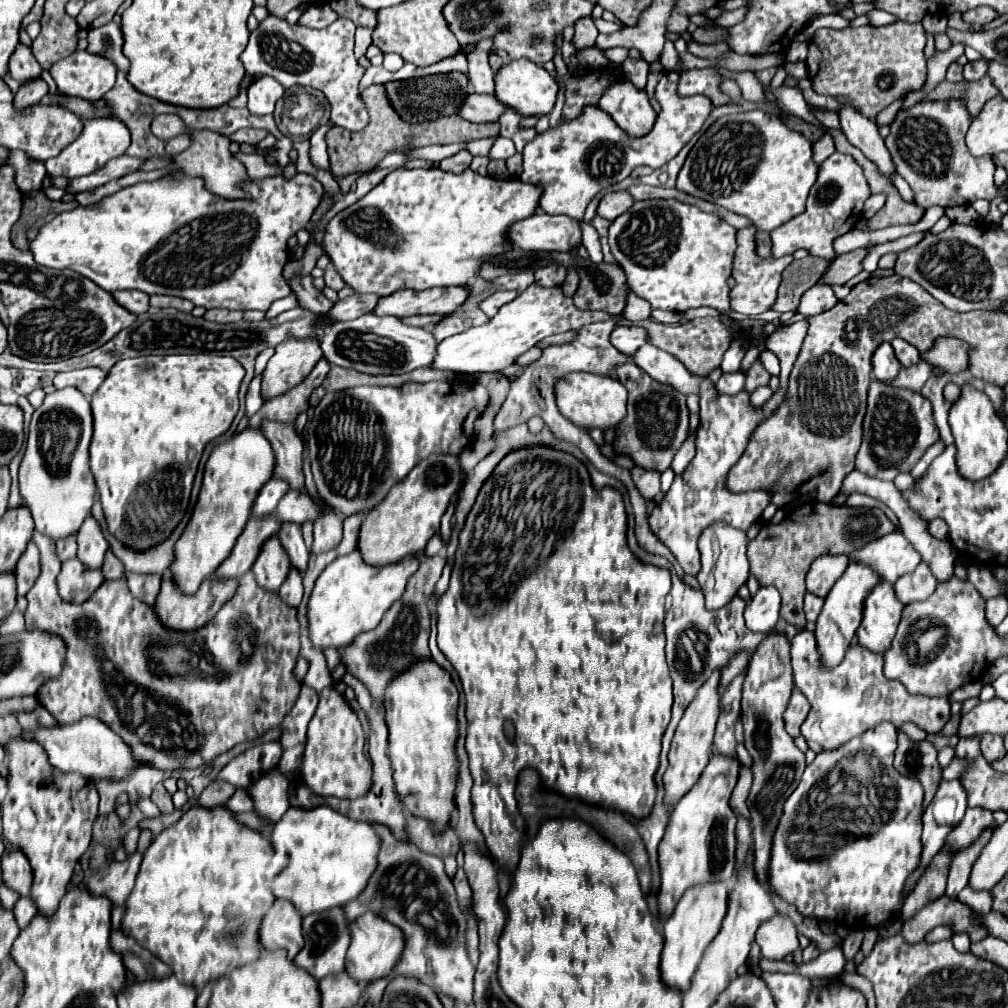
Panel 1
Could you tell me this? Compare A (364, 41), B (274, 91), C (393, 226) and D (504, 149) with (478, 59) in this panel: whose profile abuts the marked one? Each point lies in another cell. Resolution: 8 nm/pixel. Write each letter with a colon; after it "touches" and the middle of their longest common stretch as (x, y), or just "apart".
A: apart
B: apart
C: apart
D: apart

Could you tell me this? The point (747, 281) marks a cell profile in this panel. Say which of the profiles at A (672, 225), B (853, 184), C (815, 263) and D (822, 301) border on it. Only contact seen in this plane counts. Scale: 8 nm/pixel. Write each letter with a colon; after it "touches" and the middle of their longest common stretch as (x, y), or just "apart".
A: touches (734, 253)
B: touches (781, 256)
C: touches (779, 284)
D: apart

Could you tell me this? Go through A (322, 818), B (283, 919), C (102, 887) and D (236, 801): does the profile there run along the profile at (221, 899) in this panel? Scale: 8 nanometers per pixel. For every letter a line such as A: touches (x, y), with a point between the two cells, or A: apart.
A: touches (271, 845)
B: touches (260, 925)
C: touches (135, 880)
D: touches (228, 809)

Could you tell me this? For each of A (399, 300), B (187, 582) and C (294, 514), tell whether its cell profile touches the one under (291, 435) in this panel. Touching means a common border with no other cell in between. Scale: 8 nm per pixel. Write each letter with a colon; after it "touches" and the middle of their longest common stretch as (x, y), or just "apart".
A: apart
B: touches (271, 447)
C: touches (297, 490)

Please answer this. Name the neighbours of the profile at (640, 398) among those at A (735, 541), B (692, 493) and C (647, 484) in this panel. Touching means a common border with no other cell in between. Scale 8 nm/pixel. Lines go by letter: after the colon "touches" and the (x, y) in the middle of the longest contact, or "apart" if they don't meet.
A: apart
B: touches (657, 380)
C: touches (647, 469)

